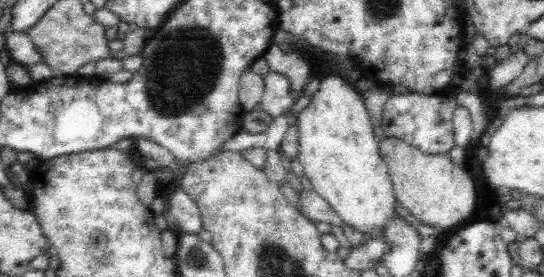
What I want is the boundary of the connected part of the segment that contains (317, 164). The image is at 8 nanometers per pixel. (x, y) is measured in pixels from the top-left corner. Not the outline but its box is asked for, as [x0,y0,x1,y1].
[297,74,394,235]

